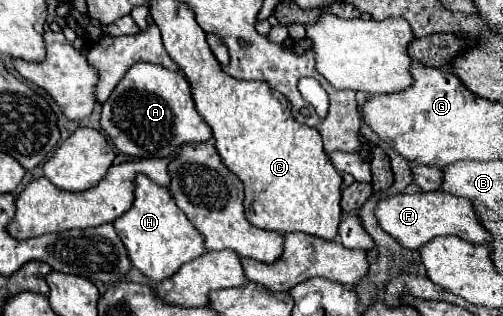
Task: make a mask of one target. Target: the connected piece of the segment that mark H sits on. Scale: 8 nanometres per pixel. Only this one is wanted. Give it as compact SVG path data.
M140 174L134 190L134 204L130 212L114 220L118 238L124 242L132 264L154 284L174 276L178 268L206 252L204 236L192 226L184 212L174 204L168 188L158 186L148 176Z

